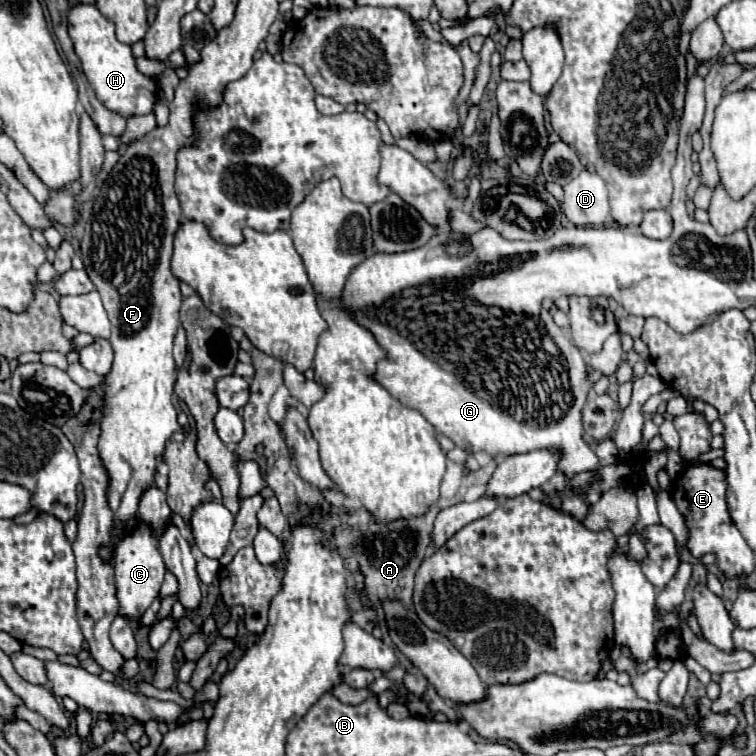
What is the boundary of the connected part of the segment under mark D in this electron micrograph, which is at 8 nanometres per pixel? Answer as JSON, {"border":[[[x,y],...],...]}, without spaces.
{"border":[[[583,169],[567,187],[563,197],[563,213],[573,225],[601,227],[609,221],[609,197],[603,179]]]}

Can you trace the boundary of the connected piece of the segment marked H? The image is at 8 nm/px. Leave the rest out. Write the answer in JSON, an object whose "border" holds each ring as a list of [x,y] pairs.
{"border":[[[77,3],[69,11],[69,35],[75,43],[75,53],[81,59],[83,73],[87,75],[97,97],[111,111],[117,111],[123,117],[145,115],[153,111],[157,85],[151,77],[145,77],[137,71],[131,47],[119,43],[115,37],[115,23],[111,23],[105,15],[101,15],[101,11],[95,5]]]}

